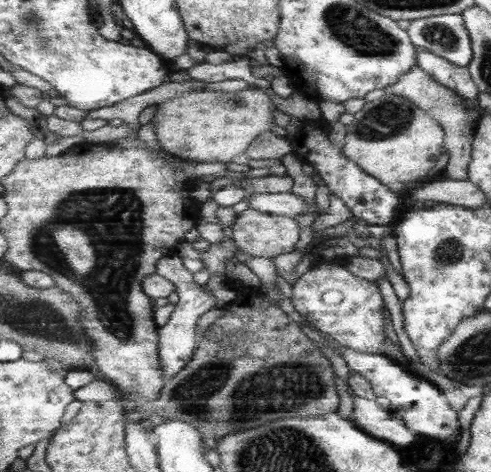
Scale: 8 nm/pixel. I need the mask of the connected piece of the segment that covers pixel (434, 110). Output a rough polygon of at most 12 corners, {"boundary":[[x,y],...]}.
{"boundary":[[418,65],[386,92],[445,131],[442,175],[469,180],[475,131],[466,102]]}

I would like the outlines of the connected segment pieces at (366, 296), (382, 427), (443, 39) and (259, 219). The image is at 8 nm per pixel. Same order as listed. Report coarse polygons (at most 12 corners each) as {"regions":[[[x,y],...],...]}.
{"regions":[[[345,260],[317,261],[291,288],[311,326],[385,354],[383,296]],[[355,397],[353,418],[396,448],[415,442],[406,424],[373,399]],[[462,14],[412,20],[416,47],[459,67],[473,61]],[[251,207],[232,227],[237,248],[273,259],[297,248],[299,222]]]}

